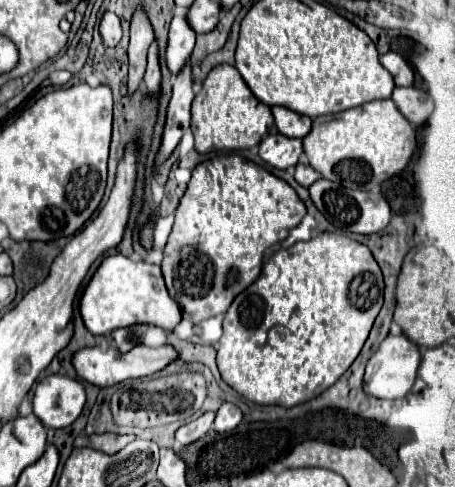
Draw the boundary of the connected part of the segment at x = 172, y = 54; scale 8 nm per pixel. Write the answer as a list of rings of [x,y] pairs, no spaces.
[[[178,12],[170,24],[168,46],[166,46],[166,66],[172,76],[176,76],[188,62],[194,50],[194,32],[186,22],[184,12]]]

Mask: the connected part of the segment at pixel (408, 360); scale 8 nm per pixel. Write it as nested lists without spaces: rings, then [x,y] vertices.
[[[404,334],[400,336],[388,336],[380,348],[372,354],[368,366],[366,366],[366,374],[364,374],[364,392],[368,396],[374,398],[386,398],[386,400],[394,400],[394,398],[404,398],[416,380],[416,372],[420,366],[420,350],[414,342],[410,342]]]

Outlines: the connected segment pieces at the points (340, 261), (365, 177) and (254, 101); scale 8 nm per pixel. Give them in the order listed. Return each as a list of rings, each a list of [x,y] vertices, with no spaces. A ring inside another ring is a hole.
[[[320,232],[318,236],[314,236],[314,238],[306,240],[306,242],[296,242],[290,248],[280,248],[262,266],[262,274],[258,276],[258,280],[236,296],[236,300],[230,304],[230,308],[228,308],[226,316],[224,316],[224,334],[222,334],[220,342],[218,342],[218,370],[222,374],[222,380],[230,388],[234,388],[238,394],[242,394],[246,400],[256,402],[256,404],[264,404],[264,406],[278,404],[278,406],[290,408],[290,406],[308,402],[308,400],[316,398],[320,392],[328,390],[350,368],[350,364],[356,360],[356,356],[360,354],[360,350],[362,350],[362,346],[364,346],[364,342],[368,338],[372,322],[376,320],[376,314],[380,312],[382,300],[384,300],[382,270],[380,270],[380,266],[376,264],[374,256],[370,254],[370,250],[364,244],[360,244],[360,242],[356,242],[356,240],[348,238],[348,236],[338,236],[334,232]]]
[[[372,100],[336,116],[320,116],[304,138],[304,154],[322,178],[354,190],[376,190],[412,158],[416,132],[392,100]]]
[[[218,64],[210,70],[202,90],[192,102],[192,134],[200,154],[214,150],[246,150],[256,146],[272,128],[270,106],[262,104],[246,86],[240,72],[230,64]]]

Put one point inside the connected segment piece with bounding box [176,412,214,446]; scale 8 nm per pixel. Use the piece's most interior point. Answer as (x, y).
(193, 430)

